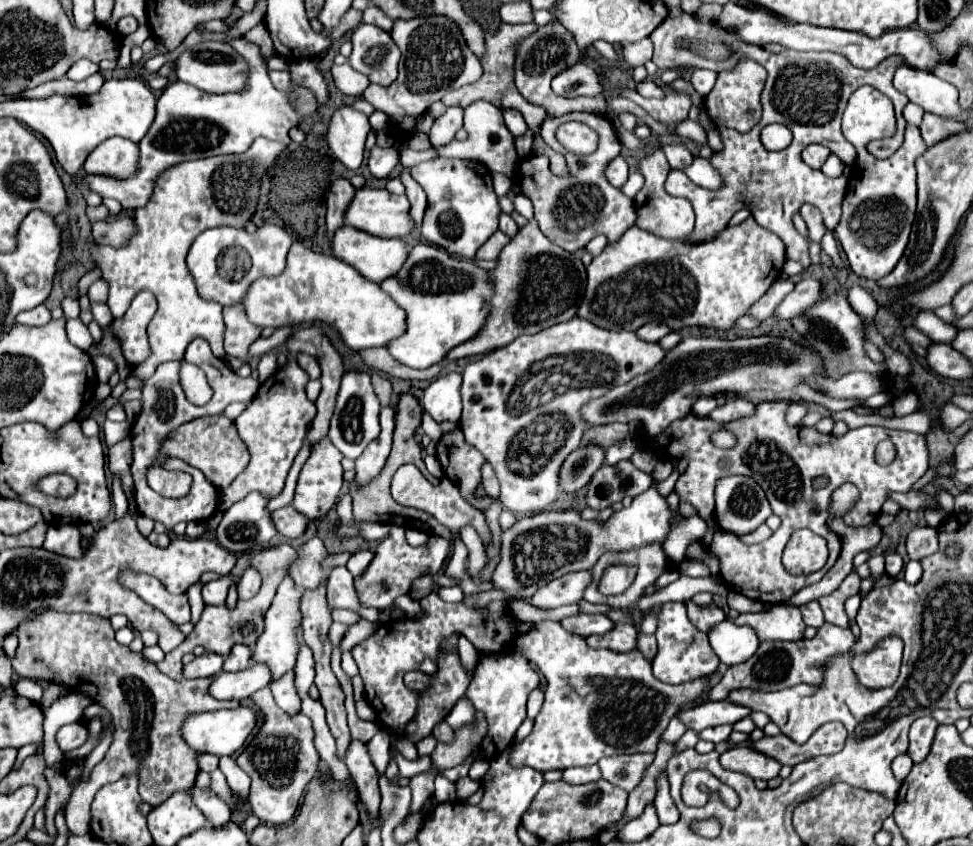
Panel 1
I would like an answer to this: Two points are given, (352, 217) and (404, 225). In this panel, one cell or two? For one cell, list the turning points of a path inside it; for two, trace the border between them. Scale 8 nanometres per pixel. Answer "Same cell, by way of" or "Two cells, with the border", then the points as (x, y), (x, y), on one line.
Same cell, by way of (379, 215)

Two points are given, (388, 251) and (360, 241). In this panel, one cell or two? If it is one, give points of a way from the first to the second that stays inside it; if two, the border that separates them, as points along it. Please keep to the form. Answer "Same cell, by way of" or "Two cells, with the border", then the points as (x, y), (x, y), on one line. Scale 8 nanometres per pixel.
Same cell, by way of (374, 251)

